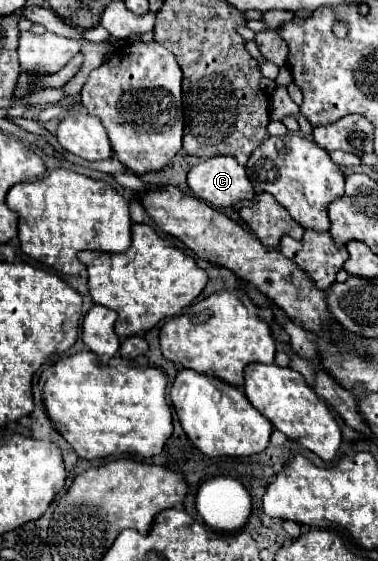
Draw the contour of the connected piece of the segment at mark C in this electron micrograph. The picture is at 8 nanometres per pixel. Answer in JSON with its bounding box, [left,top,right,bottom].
[187,157,255,207]

